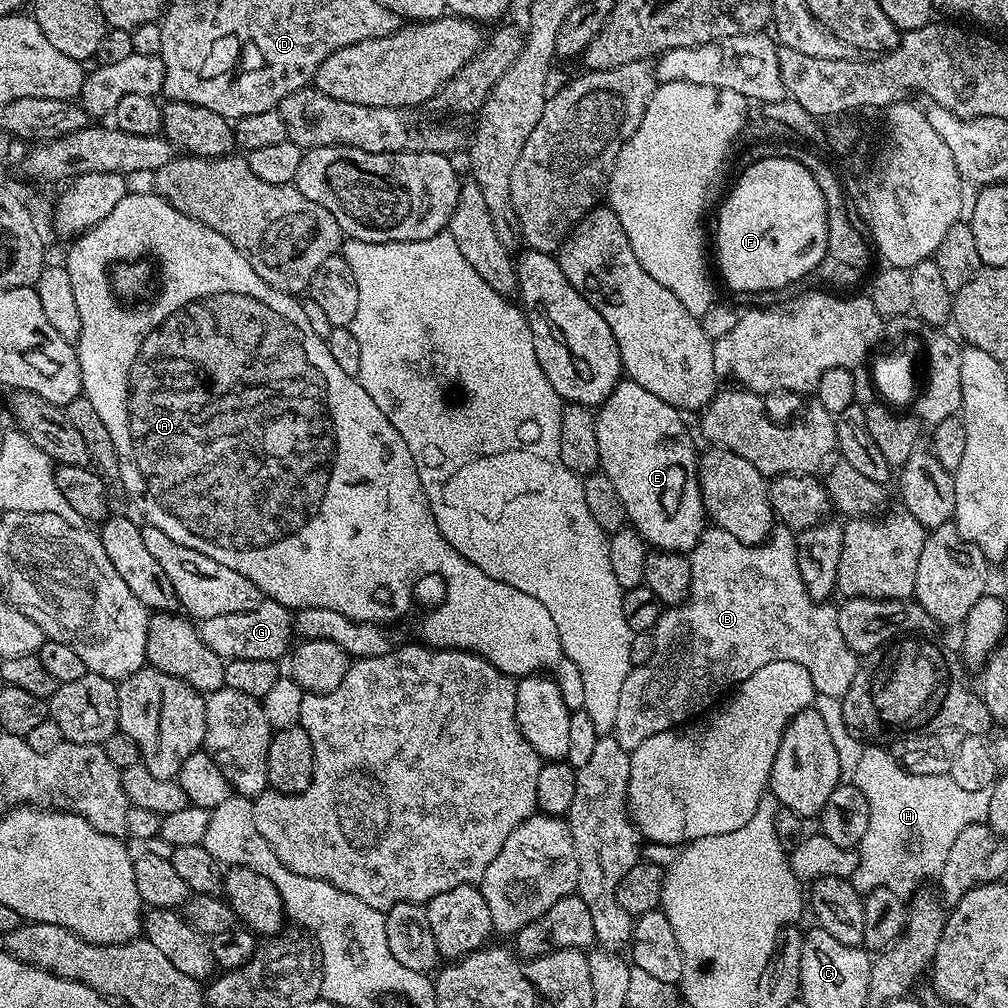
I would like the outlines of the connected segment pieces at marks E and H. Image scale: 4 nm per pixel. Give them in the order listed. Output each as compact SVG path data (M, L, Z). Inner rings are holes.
M624 378L606 398L606 402L599 405L596 429L600 455L599 471L603 472L606 478L610 478L610 482L614 482L614 490L618 490L618 498L622 498L622 506L628 515L628 524L635 528L637 534L653 549L688 554L700 541L700 535L705 530L706 513L700 493L698 451L696 452L696 444L692 441L683 419L685 420L685 417L680 409L650 394L650 390L646 390L643 384Z
M909 772L904 784L860 784L870 806L870 823L858 845L860 861L850 877L861 894L876 888L890 890L898 898L911 897L923 880L935 877L954 846L954 838L966 826L987 821L990 791L962 790L951 775L923 776Z

